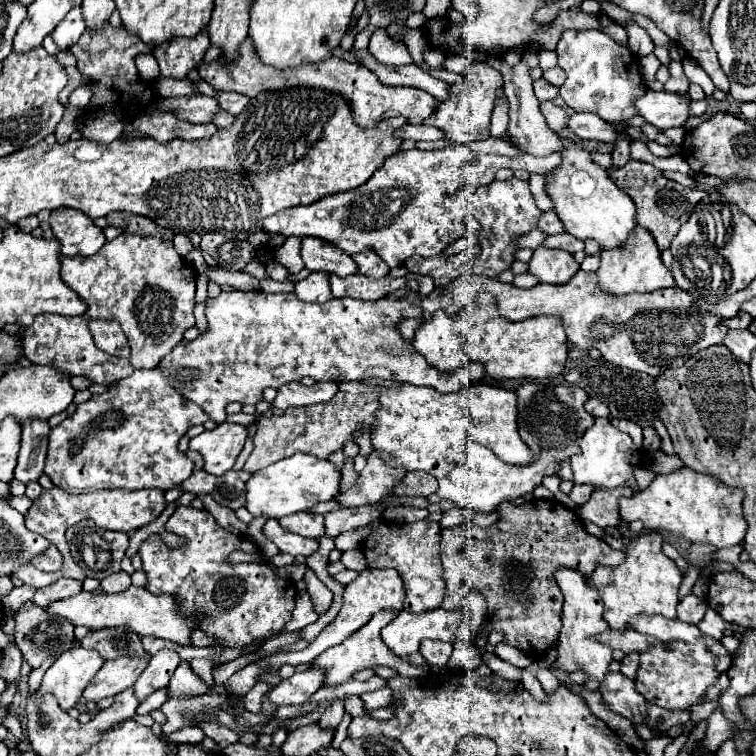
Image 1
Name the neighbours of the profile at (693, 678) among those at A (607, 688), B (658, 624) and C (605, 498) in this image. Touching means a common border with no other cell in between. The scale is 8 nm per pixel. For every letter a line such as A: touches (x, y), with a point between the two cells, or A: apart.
A: touches (640, 693)
B: touches (685, 641)
C: apart

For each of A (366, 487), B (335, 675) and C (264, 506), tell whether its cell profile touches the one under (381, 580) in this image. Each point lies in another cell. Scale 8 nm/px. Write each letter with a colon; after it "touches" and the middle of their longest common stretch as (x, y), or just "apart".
A: apart
B: touches (355, 631)
C: apart

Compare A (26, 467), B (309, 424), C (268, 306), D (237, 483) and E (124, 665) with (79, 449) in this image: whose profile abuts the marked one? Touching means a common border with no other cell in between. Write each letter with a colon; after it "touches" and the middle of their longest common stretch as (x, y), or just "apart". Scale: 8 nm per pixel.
A: touches (46, 451)
B: apart
C: touches (192, 401)
D: touches (187, 478)
E: apart

